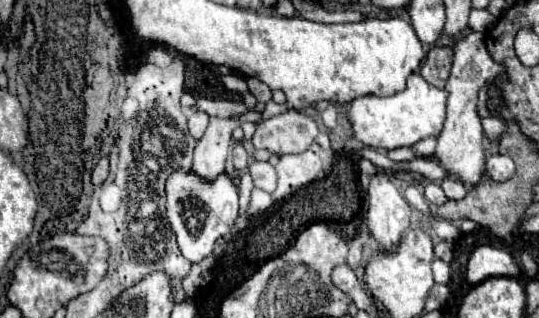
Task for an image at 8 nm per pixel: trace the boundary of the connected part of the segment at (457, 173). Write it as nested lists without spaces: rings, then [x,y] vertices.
[[[472,31],[468,37],[464,37],[462,41],[454,45],[454,65],[452,65],[450,79],[446,83],[446,91],[450,93],[448,115],[444,121],[444,129],[438,135],[438,145],[432,155],[432,161],[448,173],[448,179],[460,181],[468,189],[476,187],[486,173],[486,155],[482,147],[484,131],[482,131],[478,109],[476,109],[478,91],[484,83],[496,77],[504,77],[504,65],[492,61],[482,41],[482,33]]]

